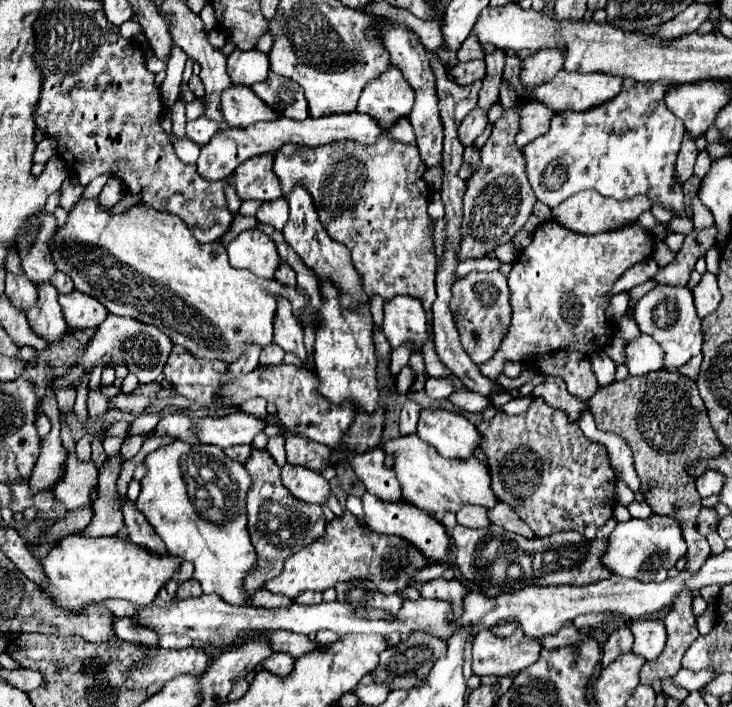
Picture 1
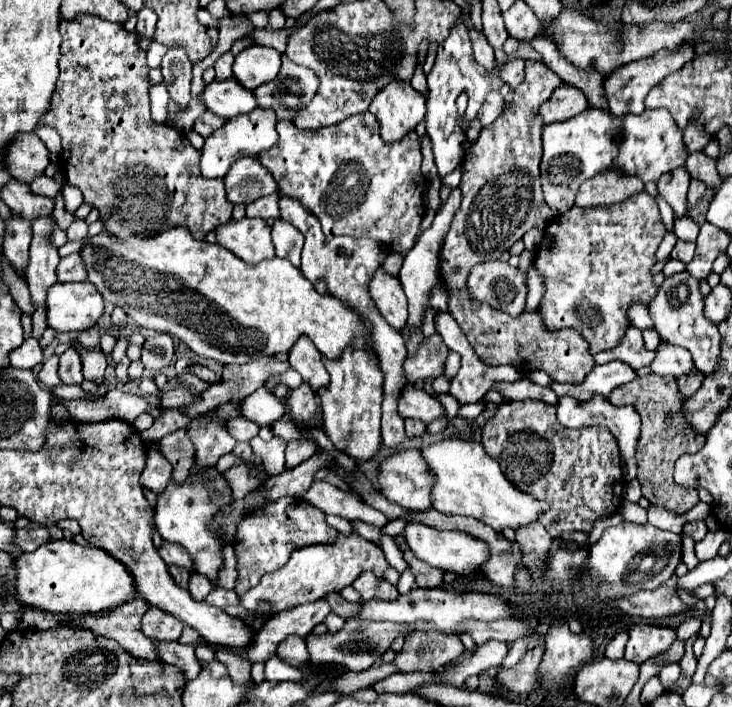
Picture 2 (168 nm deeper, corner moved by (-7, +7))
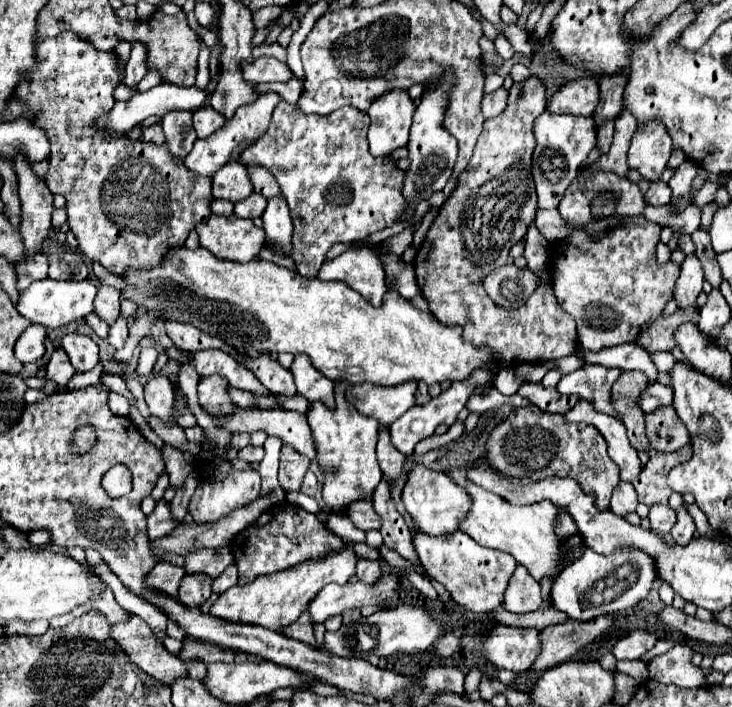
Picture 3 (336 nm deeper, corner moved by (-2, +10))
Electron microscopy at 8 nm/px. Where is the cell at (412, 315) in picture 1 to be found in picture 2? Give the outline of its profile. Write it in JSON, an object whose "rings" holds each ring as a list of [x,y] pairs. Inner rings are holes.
{"rings":[[[378,267],[378,271],[372,275],[372,281],[368,283],[368,293],[370,293],[376,309],[380,311],[380,315],[394,329],[400,331],[408,319],[406,299],[404,299],[404,291],[400,287],[400,279],[386,273],[382,267]]]}

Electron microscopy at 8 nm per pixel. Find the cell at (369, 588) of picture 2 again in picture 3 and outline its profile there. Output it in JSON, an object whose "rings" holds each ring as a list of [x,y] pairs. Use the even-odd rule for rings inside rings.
{"rings":[[[362,557],[359,559],[356,566],[358,579],[369,585],[376,583],[382,576],[380,562]]]}

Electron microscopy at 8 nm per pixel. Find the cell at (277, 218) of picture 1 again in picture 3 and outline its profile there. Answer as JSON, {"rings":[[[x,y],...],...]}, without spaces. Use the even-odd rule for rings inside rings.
{"rings":[[[255,192],[249,198],[239,200],[235,204],[235,212],[239,218],[257,218],[265,212],[265,208],[267,208],[267,198],[261,194],[255,194]]]}

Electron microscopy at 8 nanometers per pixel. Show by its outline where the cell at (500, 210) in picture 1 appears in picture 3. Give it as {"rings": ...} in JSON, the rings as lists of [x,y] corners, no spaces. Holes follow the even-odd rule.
{"rings":[[[529,76],[527,80],[513,84],[513,88],[509,90],[507,108],[497,118],[485,120],[483,132],[477,140],[467,170],[459,176],[455,192],[441,206],[439,216],[435,218],[433,226],[427,232],[425,242],[421,244],[421,250],[415,256],[417,282],[421,286],[423,296],[429,302],[433,316],[447,326],[461,326],[463,340],[473,342],[475,346],[487,346],[497,356],[503,368],[515,368],[523,362],[533,364],[535,360],[537,362],[557,360],[575,354],[579,348],[575,320],[567,312],[563,312],[561,306],[555,302],[555,294],[549,284],[543,284],[543,288],[535,290],[533,296],[527,300],[527,306],[521,306],[519,310],[499,308],[481,288],[481,280],[491,270],[507,262],[509,248],[525,236],[529,224],[535,220],[537,196],[531,180],[531,154],[535,148],[533,122],[545,110],[545,104],[547,104],[547,90],[539,76]]]}

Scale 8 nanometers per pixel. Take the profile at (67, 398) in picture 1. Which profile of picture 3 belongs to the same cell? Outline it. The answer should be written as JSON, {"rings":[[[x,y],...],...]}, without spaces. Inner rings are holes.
{"rings":[[[57,348],[51,358],[49,358],[49,364],[47,364],[47,380],[55,382],[57,386],[67,386],[67,382],[71,380],[71,376],[75,374],[75,368],[71,366],[67,354]]]}

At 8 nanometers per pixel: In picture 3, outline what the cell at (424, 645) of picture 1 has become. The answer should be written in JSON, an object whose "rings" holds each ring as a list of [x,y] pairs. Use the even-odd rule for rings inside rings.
{"rings":[[[449,632],[449,634],[443,634],[437,640],[437,646],[433,648],[433,654],[441,656],[441,658],[451,658],[457,648],[459,648],[459,640],[453,636],[453,632]]]}

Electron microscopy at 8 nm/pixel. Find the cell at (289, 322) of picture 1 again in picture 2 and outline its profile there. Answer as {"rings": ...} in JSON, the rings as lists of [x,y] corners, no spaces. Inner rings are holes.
{"rings":[[[300,339],[300,343],[292,347],[288,361],[302,375],[302,381],[308,383],[314,393],[322,387],[328,387],[328,371],[324,369],[322,355],[316,351],[310,339]]]}

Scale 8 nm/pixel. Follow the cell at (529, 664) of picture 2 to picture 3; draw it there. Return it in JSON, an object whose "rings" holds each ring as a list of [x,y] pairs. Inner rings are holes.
{"rings":[[[599,616],[589,622],[567,620],[563,624],[547,626],[545,630],[541,630],[541,636],[539,636],[541,652],[535,664],[531,666],[531,670],[541,672],[569,660],[577,650],[581,650],[591,640],[601,636],[611,626],[611,622],[613,620],[607,616]]]}

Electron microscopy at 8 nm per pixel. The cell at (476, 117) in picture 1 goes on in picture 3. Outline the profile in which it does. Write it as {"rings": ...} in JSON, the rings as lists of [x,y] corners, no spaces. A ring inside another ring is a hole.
{"rings":[[[499,88],[499,90],[491,92],[491,94],[485,94],[483,102],[481,102],[485,118],[499,116],[505,110],[505,106],[507,106],[507,90],[505,88]]]}

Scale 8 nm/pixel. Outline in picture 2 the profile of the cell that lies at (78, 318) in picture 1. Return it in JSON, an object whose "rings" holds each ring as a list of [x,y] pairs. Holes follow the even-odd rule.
{"rings":[[[54,283],[46,293],[46,325],[56,333],[86,331],[104,311],[102,295],[92,283]]]}

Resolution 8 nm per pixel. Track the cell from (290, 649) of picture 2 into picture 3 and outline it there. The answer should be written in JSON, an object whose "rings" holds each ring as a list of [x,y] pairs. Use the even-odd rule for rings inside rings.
{"rings":[[[303,612],[295,622],[291,622],[289,626],[281,628],[281,634],[283,636],[289,636],[289,638],[295,638],[299,642],[305,642],[309,646],[315,646],[315,636],[313,636],[313,622],[309,618],[307,612]]]}

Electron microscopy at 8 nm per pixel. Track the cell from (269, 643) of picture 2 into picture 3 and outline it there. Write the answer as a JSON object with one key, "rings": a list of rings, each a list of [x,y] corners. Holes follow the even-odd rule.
{"rings":[[[385,574],[377,584],[367,586],[363,582],[355,584],[327,584],[307,606],[307,612],[313,622],[325,622],[333,614],[341,614],[349,608],[363,608],[369,604],[383,604],[391,600],[397,592],[397,576]]]}

